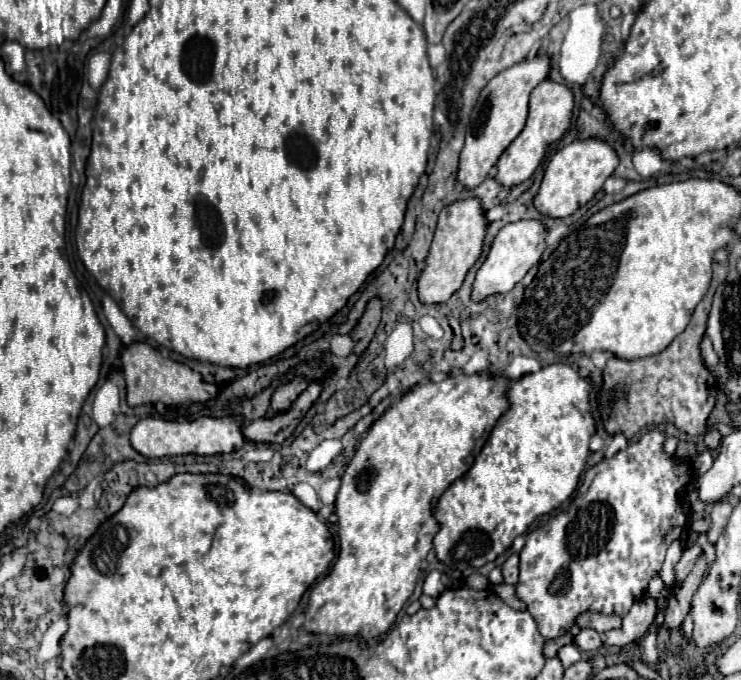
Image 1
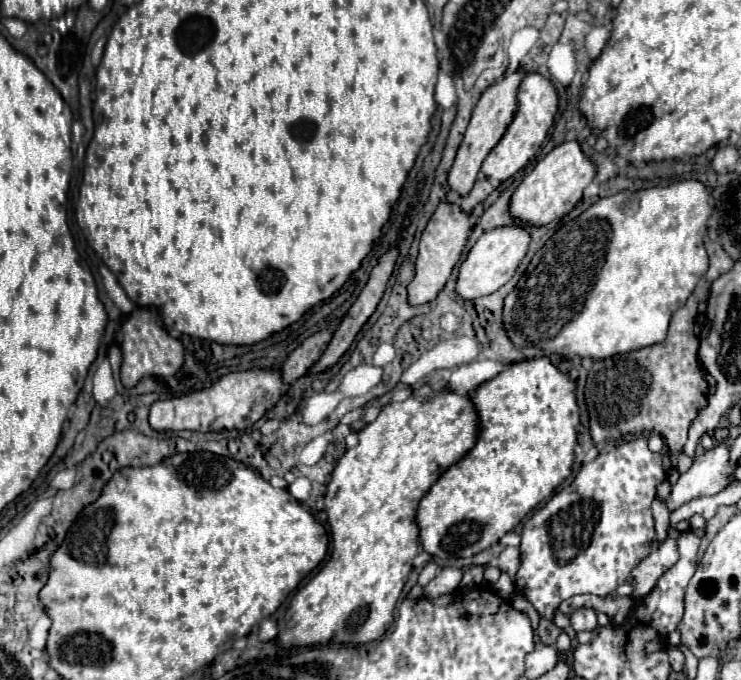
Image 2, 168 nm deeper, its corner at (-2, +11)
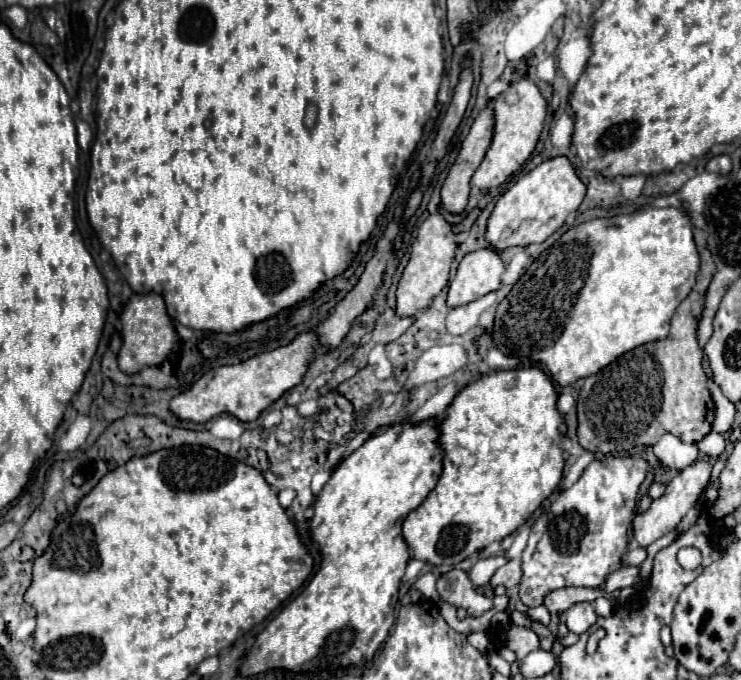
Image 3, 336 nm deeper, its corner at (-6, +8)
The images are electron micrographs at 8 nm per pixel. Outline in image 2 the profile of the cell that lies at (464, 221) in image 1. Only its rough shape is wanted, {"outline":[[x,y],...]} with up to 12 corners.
{"outline":[[439,203],[421,233],[413,307],[447,283],[471,233],[469,215]]}

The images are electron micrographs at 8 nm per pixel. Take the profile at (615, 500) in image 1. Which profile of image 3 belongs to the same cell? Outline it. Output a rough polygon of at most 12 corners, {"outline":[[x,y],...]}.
{"outline":[[593,460],[523,550],[519,598],[623,566],[649,462]]}

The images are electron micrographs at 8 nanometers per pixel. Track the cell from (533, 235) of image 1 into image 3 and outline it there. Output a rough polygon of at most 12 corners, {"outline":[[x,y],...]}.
{"outline":[[493,248],[469,252],[449,286],[451,308],[501,286],[505,260]]}

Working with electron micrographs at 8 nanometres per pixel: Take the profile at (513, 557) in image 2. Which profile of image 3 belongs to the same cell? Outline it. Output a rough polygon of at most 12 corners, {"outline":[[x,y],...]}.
{"outline":[[519,558],[509,560],[493,574],[493,588],[517,586],[523,572]]}

